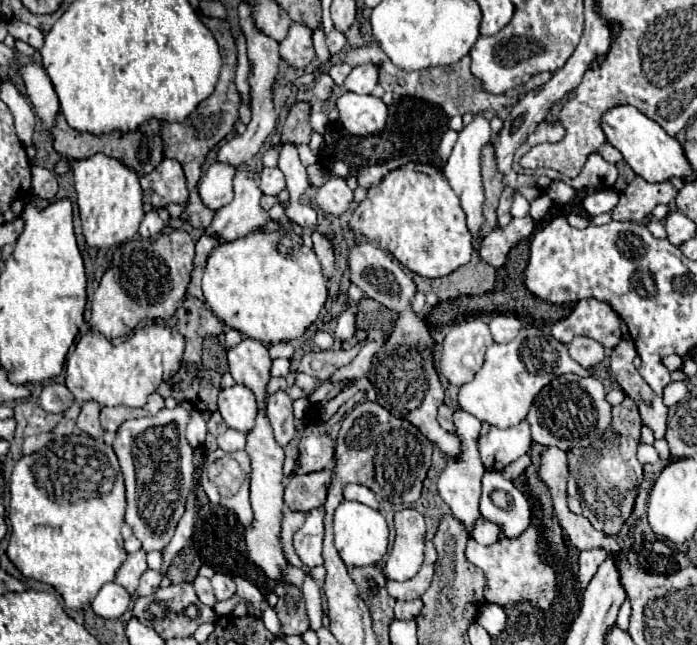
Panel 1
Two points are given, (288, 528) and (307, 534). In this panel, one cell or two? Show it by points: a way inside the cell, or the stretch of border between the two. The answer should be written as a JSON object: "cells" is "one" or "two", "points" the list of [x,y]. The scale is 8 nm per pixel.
{"cells":"two","points":[[304,567],[301,559],[295,552],[292,539],[295,532],[305,524],[308,513]]}

